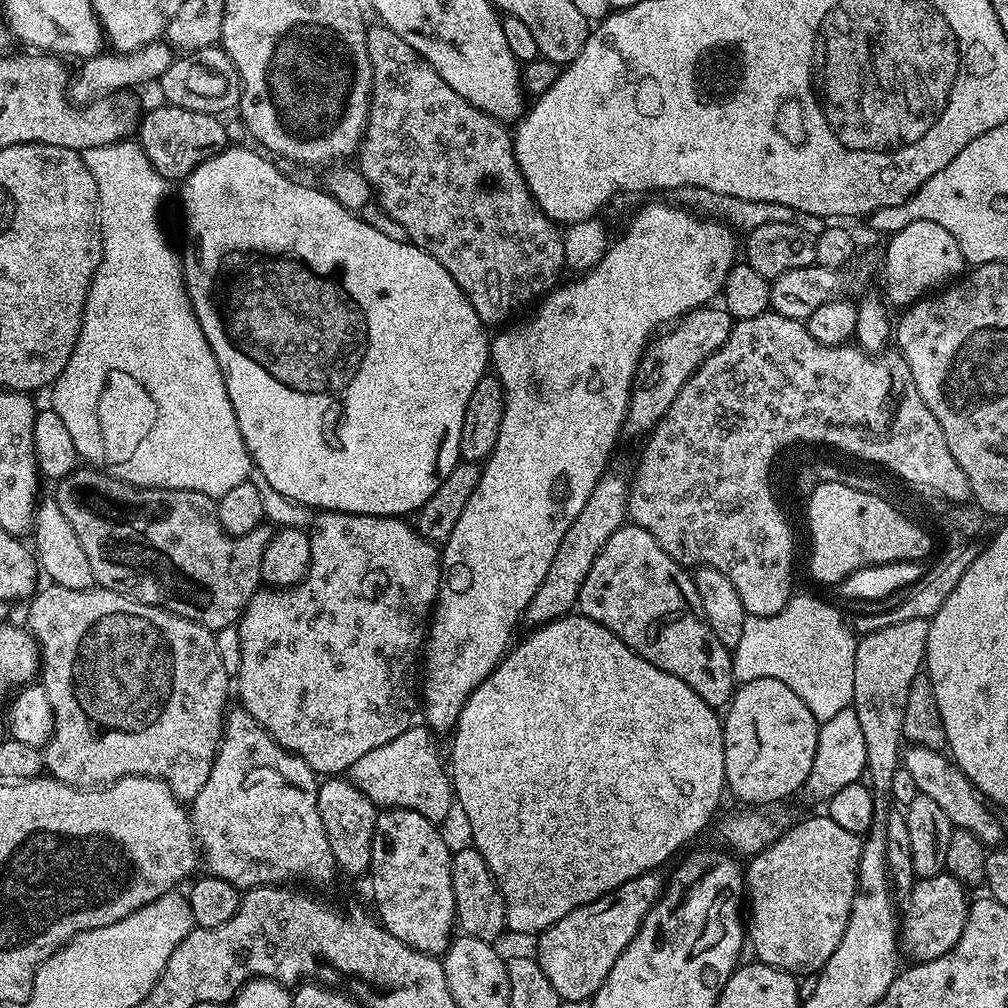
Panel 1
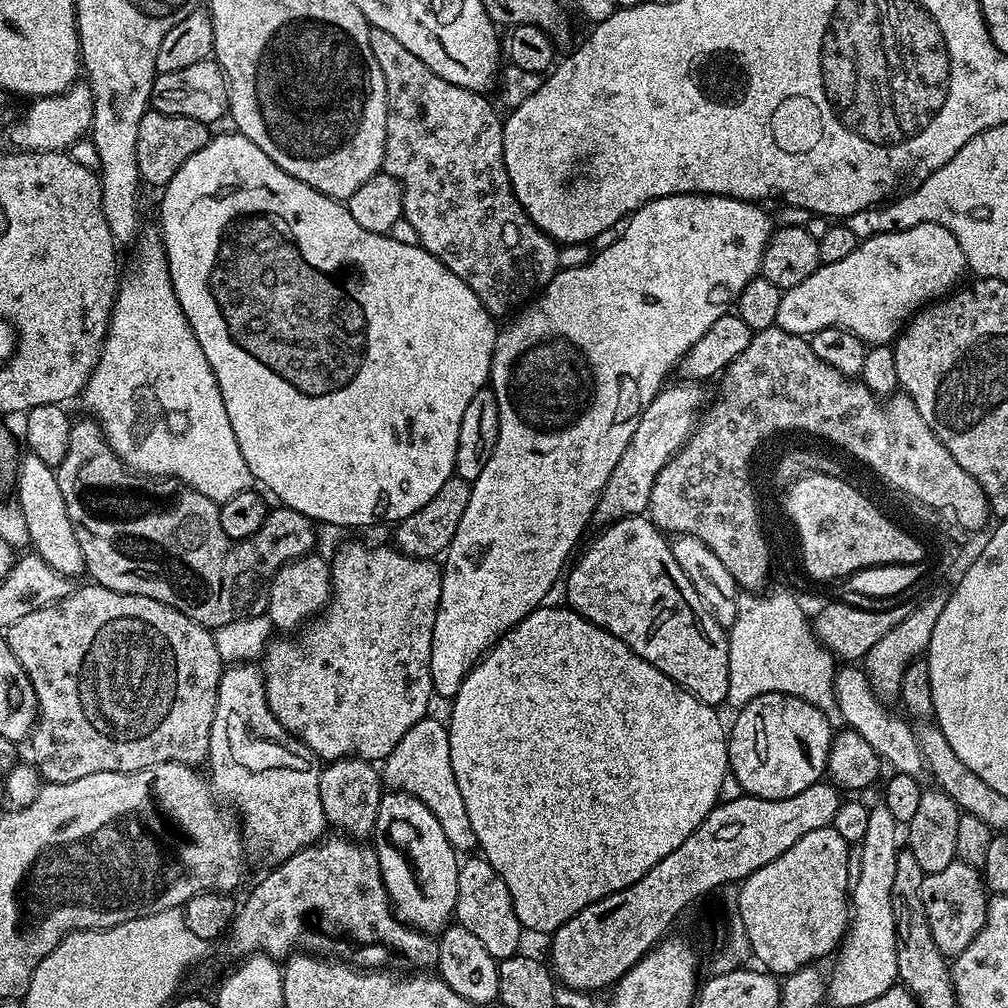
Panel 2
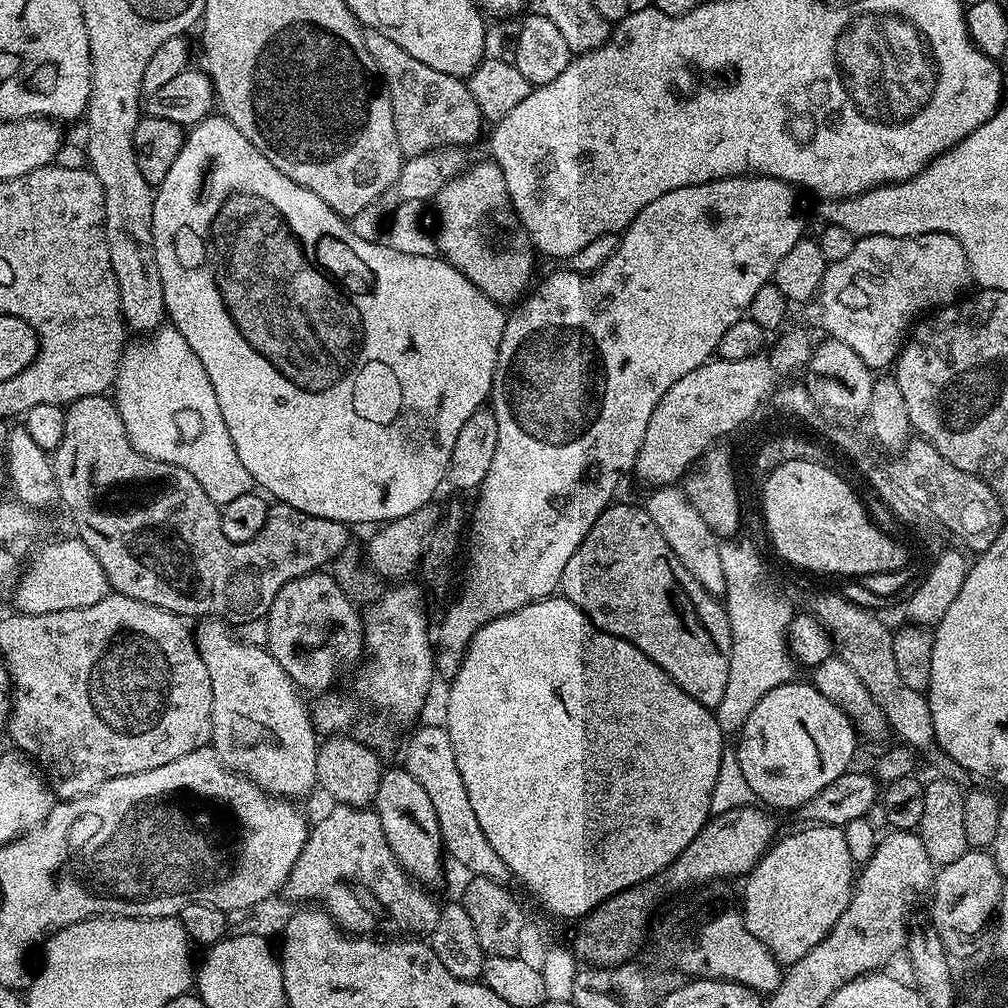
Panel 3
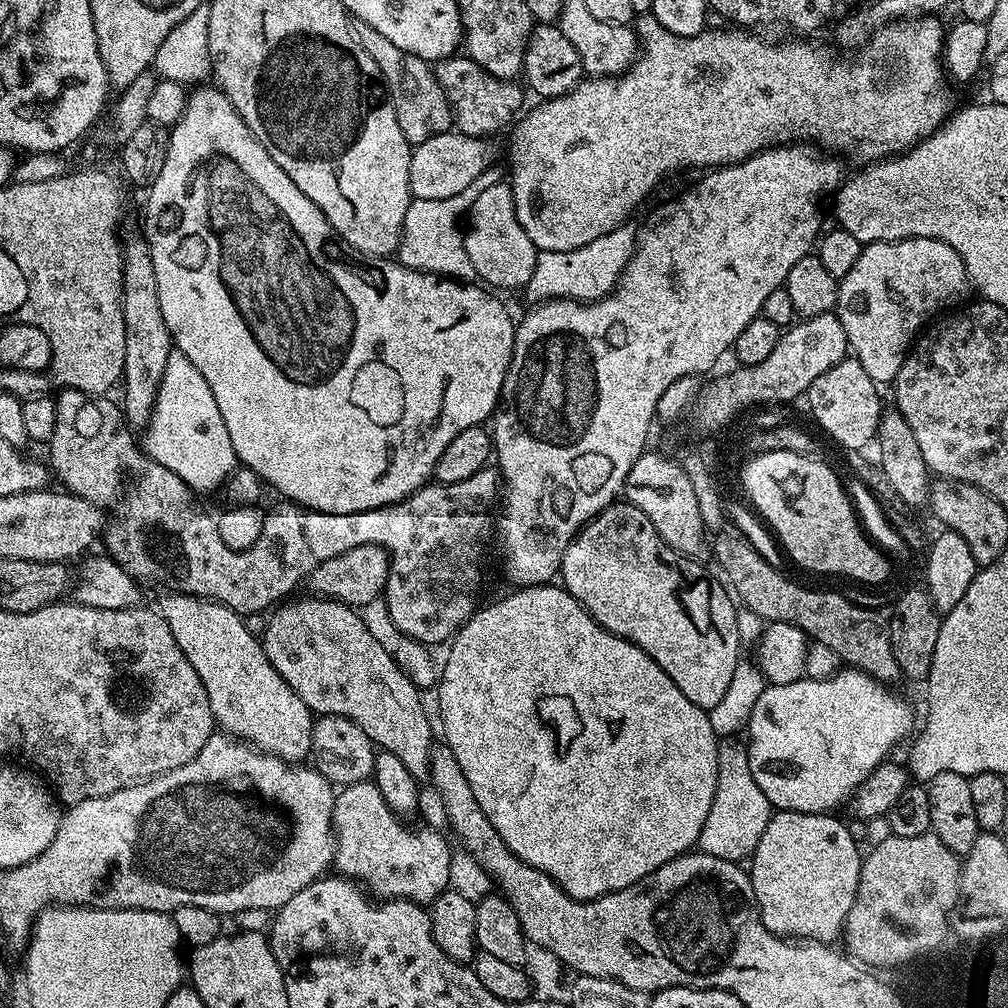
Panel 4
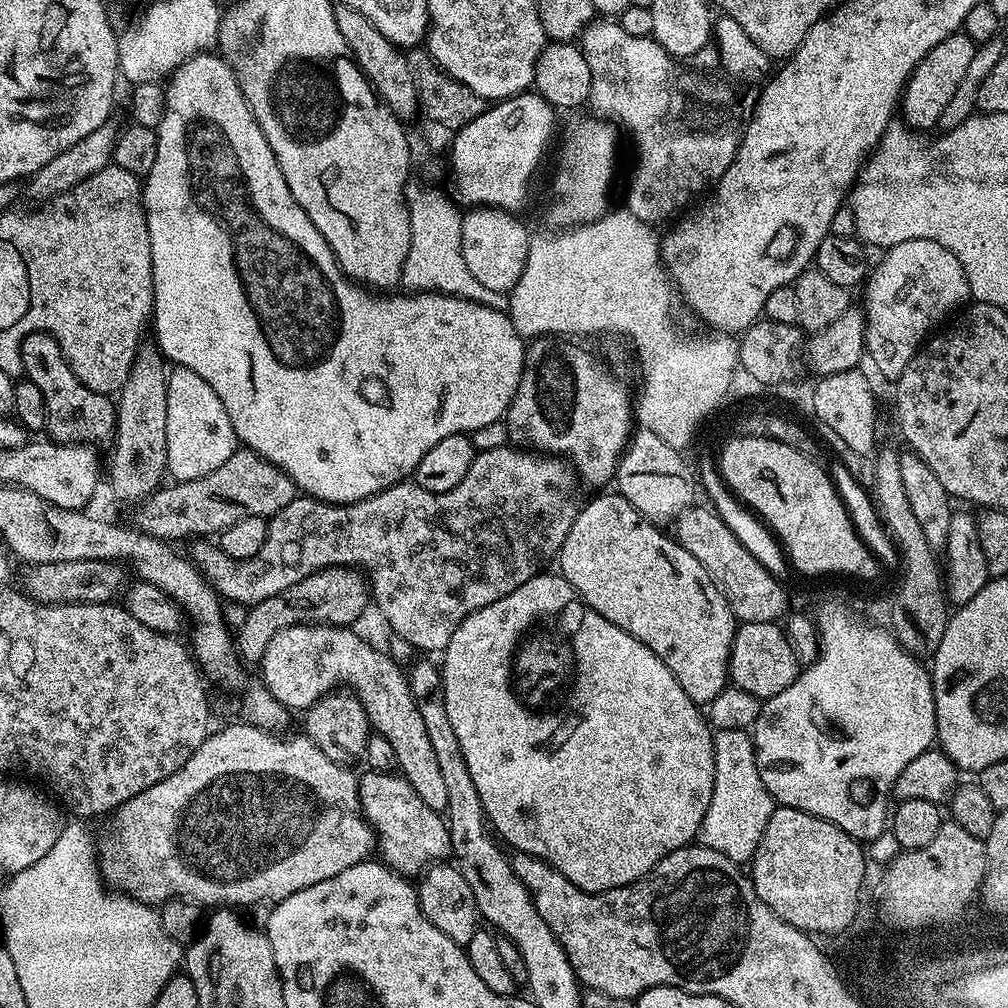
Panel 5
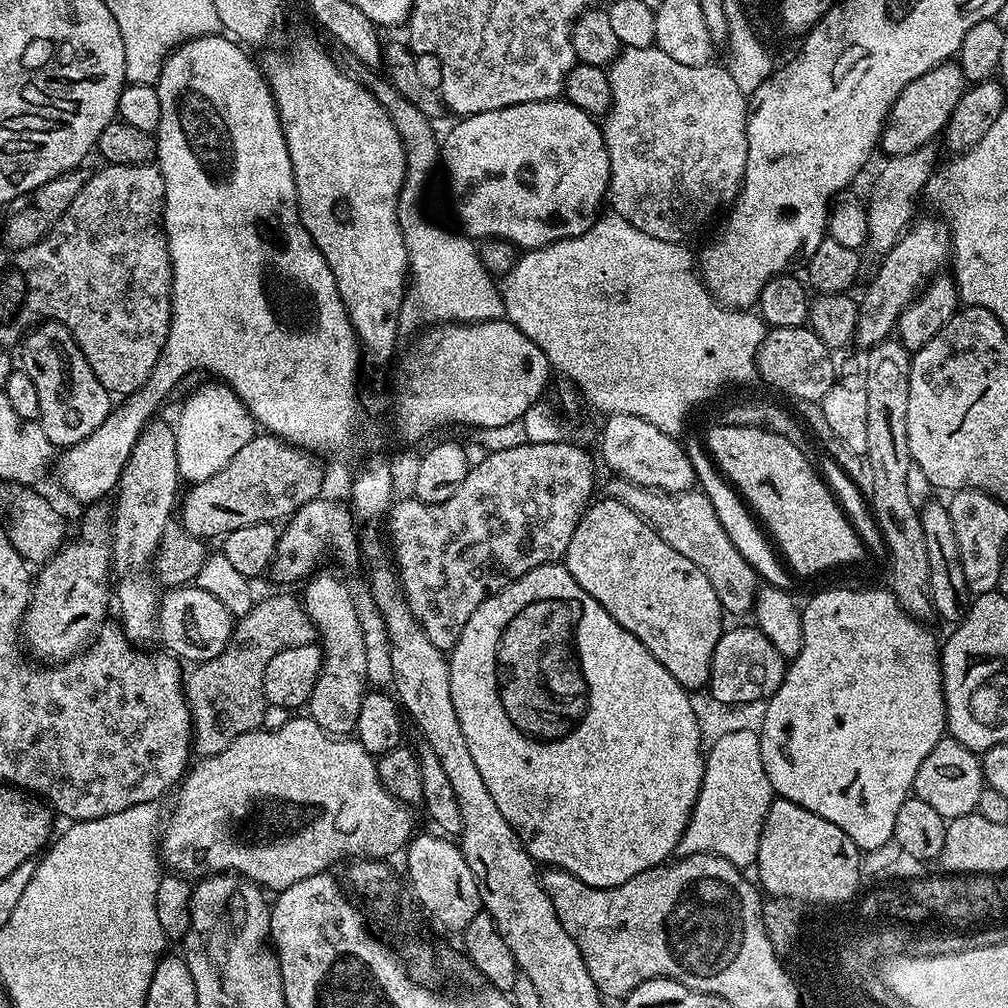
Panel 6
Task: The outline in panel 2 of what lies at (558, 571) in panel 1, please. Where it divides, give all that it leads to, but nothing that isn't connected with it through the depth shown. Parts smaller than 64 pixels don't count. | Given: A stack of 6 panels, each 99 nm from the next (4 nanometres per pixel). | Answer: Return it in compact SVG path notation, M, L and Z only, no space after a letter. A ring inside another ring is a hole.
M687 378L679 382L681 384L669 383L661 388L660 393L645 406L638 422L638 430L634 430L634 438L630 438L630 446L626 446L622 458L618 458L618 466L614 466L614 471L598 498L592 515L593 525L607 526L627 516L647 513L650 490L654 490L654 482L662 466L672 461L672 455L691 438L706 408L703 383Z

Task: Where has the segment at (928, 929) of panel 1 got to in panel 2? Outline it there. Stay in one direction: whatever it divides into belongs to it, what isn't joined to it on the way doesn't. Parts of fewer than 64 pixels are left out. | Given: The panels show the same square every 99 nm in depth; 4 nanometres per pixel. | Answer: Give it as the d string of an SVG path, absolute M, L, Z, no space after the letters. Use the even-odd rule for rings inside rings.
M953 860L946 870L938 870L925 875L922 882L922 902L926 906L926 914L930 922L930 934L934 934L934 946L945 958L954 958L978 938L978 930L986 922L989 889L986 887L981 869L963 864L961 860Z

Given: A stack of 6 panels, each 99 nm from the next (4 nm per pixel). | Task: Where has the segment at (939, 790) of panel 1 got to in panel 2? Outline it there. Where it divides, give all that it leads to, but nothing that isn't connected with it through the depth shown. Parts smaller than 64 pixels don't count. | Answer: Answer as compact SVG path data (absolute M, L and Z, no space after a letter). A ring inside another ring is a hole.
M844 666L835 673L833 678L833 693L836 696L836 712L880 755L881 761L886 762L892 772L901 772L919 777L925 771L924 759L918 750L916 733L913 725L908 725L907 719L899 720L892 712L887 712L879 697L873 694L868 685L868 674L860 666ZM844 668L844 669L842 669ZM884 707L884 708L883 708ZM921 772L921 773L920 773Z

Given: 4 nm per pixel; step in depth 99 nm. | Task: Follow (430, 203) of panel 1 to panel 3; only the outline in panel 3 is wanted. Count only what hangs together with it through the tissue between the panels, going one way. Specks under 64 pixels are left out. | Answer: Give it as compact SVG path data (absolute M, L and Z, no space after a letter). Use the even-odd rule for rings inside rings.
M364 28L363 34L366 50L370 50L370 58L374 58L380 71L386 102L394 114L398 146L405 157L433 152L436 148L469 146L479 138L482 117L478 102L461 77L442 74L442 70L418 62L418 58L406 54L398 42L386 38L386 34L378 30ZM485 158L481 164L476 164L473 168L472 165L465 167L460 175L452 177L441 186L440 192L434 197L435 204L436 216L440 219L440 225L434 228L439 255L447 260L450 266L457 268L463 276L470 278L470 282L474 286L478 286L478 290L482 290L482 294L486 294L486 298L490 298L501 306L509 306L508 304L512 303L515 305L529 291L530 285L533 283L532 256L534 257L534 252L528 246L525 248L498 248L488 237L488 223L491 220L500 224L507 216L510 216L506 178L496 161Z

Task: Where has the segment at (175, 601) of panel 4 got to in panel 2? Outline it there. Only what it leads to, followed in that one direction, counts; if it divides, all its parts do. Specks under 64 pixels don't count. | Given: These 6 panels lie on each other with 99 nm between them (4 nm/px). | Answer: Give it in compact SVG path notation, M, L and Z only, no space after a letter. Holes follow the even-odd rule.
M252 662L225 667L218 682L218 702L214 710L214 726L210 726L206 769L213 793L221 801L229 800L224 802L238 813L244 851L251 859L253 856L256 860L265 860L268 866L275 866L325 835L326 821L318 790L321 765L317 760L303 742L288 733L278 718L274 718L266 698L263 671Z

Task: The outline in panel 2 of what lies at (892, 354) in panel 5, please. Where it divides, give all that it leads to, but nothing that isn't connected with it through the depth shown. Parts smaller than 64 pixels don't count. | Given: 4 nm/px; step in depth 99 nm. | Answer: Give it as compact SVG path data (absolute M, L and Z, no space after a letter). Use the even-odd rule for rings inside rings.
M919 224L910 230L878 234L859 241L854 254L838 262L821 264L814 274L810 274L810 278L806 278L806 282L798 282L798 286L783 289L775 327L805 338L823 328L847 328L865 345L891 345L904 325L921 308L949 295L967 272L968 263L962 254L962 246L958 246L958 238L954 238L946 226Z

